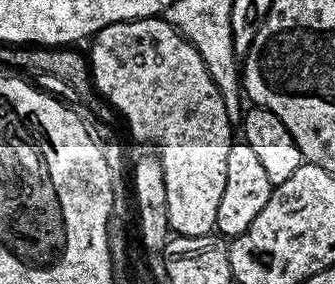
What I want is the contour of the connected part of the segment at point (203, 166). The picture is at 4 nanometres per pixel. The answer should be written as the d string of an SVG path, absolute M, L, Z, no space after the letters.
M162 16L157 18L137 18L131 22L108 24L105 28L99 30L97 34L93 35L90 44L90 50L88 49L90 77L94 79L95 91L101 97L103 94L108 101L114 102L118 98L118 86L134 86L134 95L130 98L130 134L138 142L155 142L158 145L156 147L156 153L164 168L164 188L166 189L168 220L170 221L171 231L178 236L204 236L211 233L216 224L216 211L218 205L220 205L220 196L224 192L224 172L226 172L228 161L228 148L232 141L232 135L230 135L232 123L226 111L224 100L220 96L220 92L216 88L216 84L204 64L200 52L196 52L193 44L171 22L166 21L165 17Z

